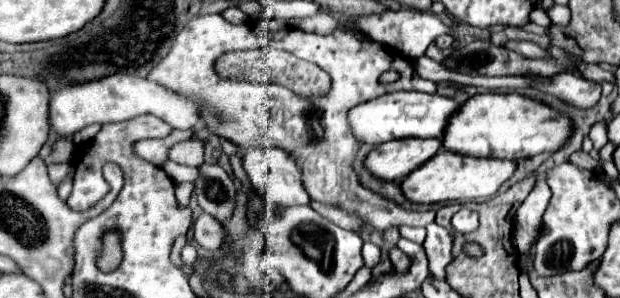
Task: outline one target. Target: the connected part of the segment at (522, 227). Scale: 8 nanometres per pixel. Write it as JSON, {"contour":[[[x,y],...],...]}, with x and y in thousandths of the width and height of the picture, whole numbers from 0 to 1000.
{"contour":[[[873,591],[860,624],[860,644],[853,644],[847,678],[837,691],[831,725],[831,826],[837,846],[847,846],[860,819],[866,792],[866,758],[885,671],[885,617],[879,617],[879,591]]]}

